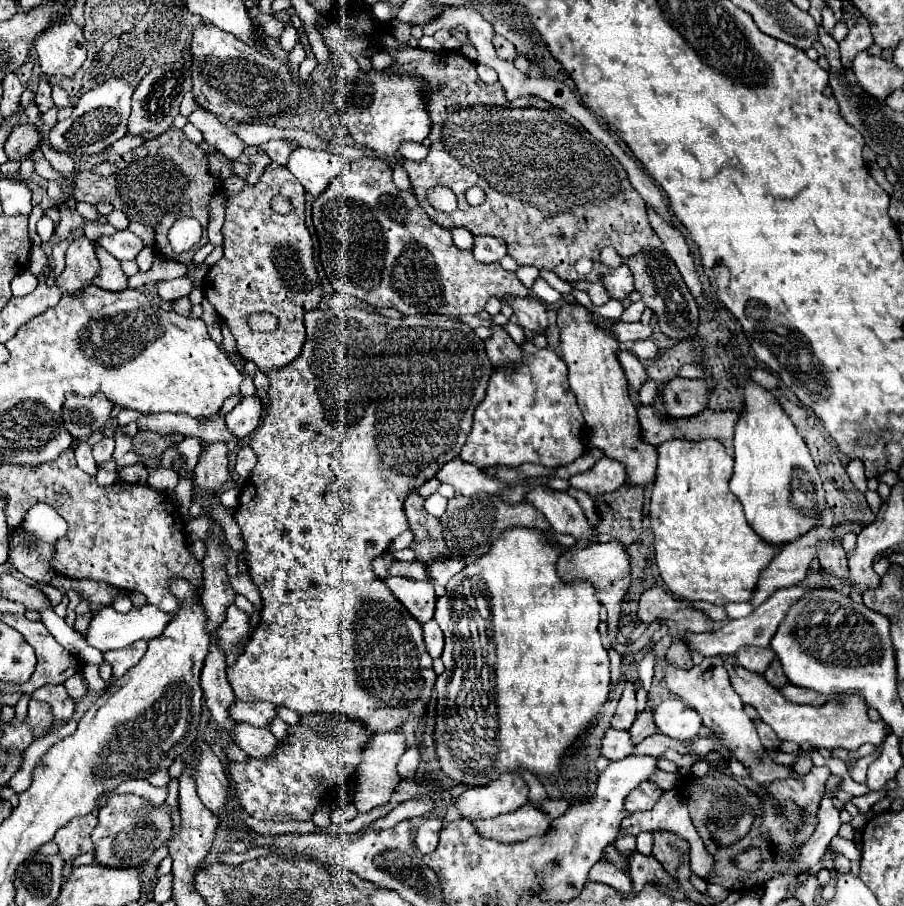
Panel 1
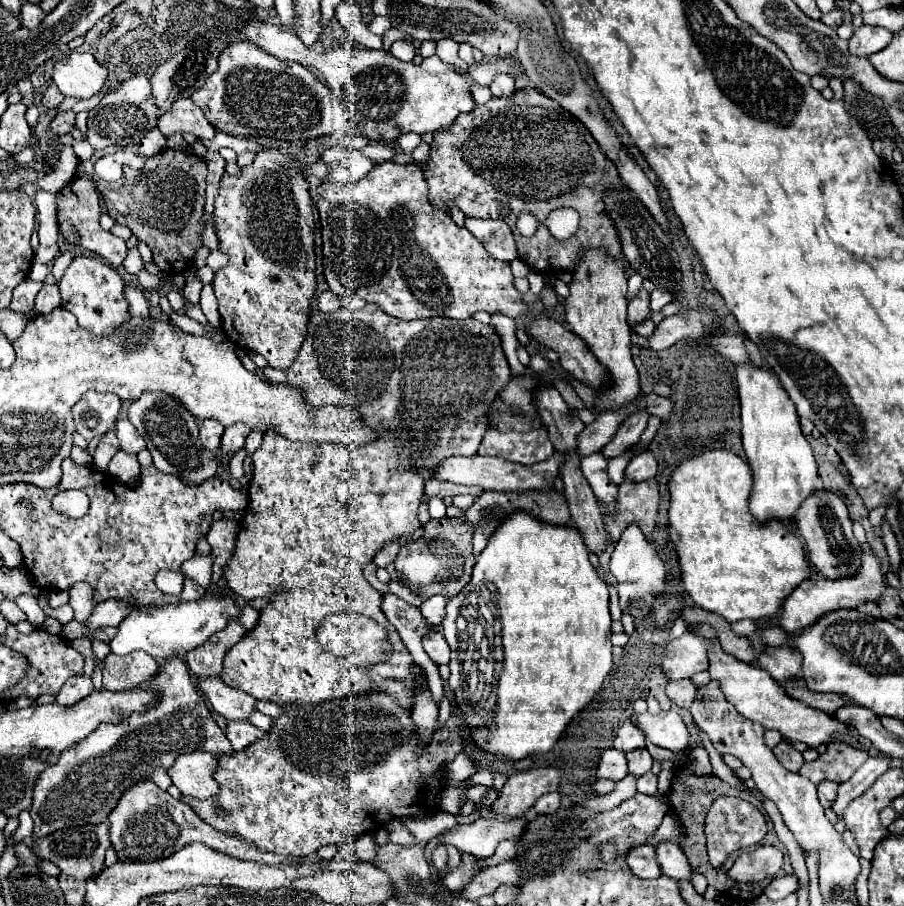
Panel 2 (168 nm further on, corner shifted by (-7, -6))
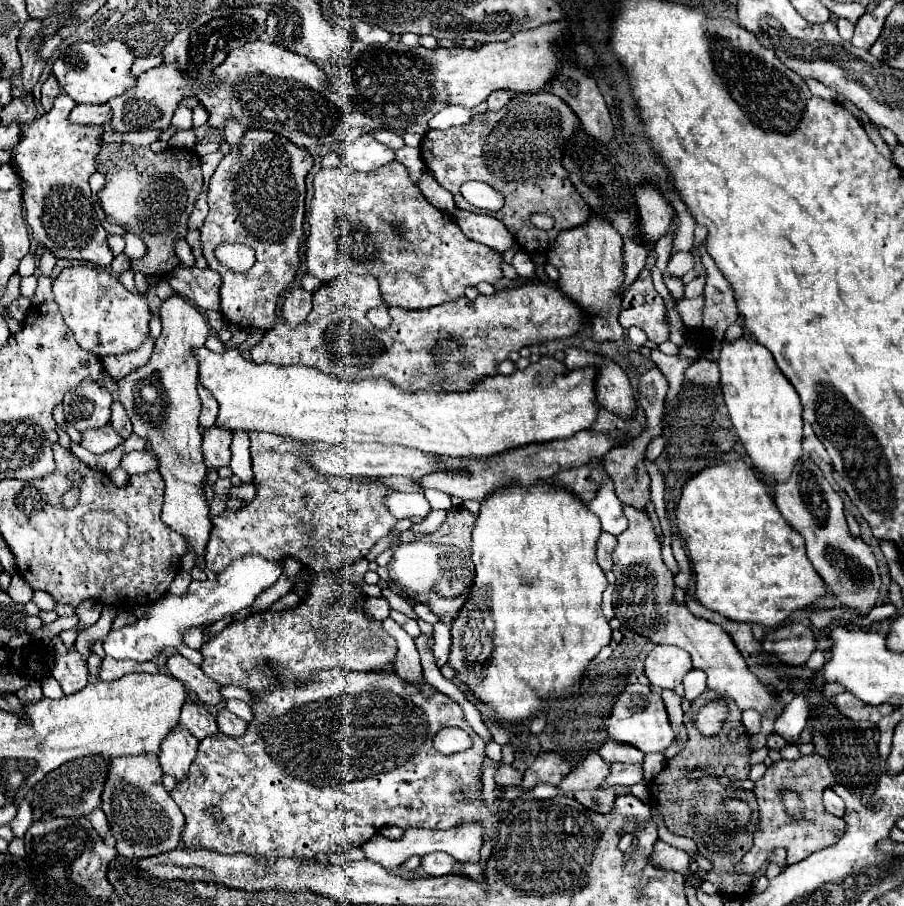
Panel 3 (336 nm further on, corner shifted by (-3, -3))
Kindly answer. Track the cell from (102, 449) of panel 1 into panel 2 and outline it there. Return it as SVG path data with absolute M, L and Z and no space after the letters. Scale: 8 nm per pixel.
M111 430L111 432L107 432L107 434L103 436L103 440L101 440L101 442L97 444L97 448L95 448L95 454L93 454L95 468L101 470L101 472L105 472L109 460L117 454L117 450L119 450L119 442L117 442L115 432Z

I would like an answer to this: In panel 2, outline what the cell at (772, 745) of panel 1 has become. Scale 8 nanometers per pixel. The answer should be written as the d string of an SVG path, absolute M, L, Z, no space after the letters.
M781 740L775 748L773 748L773 754L777 756L777 760L791 772L797 772L801 766L803 766L803 756L801 752L797 752L791 744L787 744L785 740Z

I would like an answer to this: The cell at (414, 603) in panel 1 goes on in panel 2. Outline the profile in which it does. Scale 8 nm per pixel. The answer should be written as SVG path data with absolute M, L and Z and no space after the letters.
M387 594L383 598L381 610L387 616L387 620L397 628L403 644L407 646L407 650L413 656L413 661L424 668L428 676L431 695L438 703L444 694L444 681L440 677L438 665L428 657L426 652L423 652L423 646L421 646L421 638L429 632L429 624L421 616L421 610L415 606L409 606L401 598L397 598L395 594Z

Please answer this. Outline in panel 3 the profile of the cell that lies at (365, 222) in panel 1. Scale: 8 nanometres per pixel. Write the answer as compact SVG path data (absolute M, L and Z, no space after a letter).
M399 161L387 163L385 167L369 173L353 171L345 165L321 169L313 179L313 189L315 195L309 213L311 229L307 237L307 269L309 275L317 277L321 283L331 283L343 273L375 275L387 307L429 309L461 299L467 287L477 287L483 281L495 285L503 277L503 255L467 239L447 213L433 207L421 195L419 185L411 181L409 169Z

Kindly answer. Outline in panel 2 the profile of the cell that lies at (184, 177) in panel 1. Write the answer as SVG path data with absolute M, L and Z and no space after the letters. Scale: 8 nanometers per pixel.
M163 150L157 156L145 158L141 170L131 170L123 174L117 182L103 182L95 178L95 156L79 164L79 174L91 178L97 184L97 190L103 194L107 204L107 214L123 226L129 226L133 234L145 242L153 252L153 264L171 276L181 274L191 266L195 250L199 244L199 234L203 232L201 214L205 204L205 160L187 150Z

